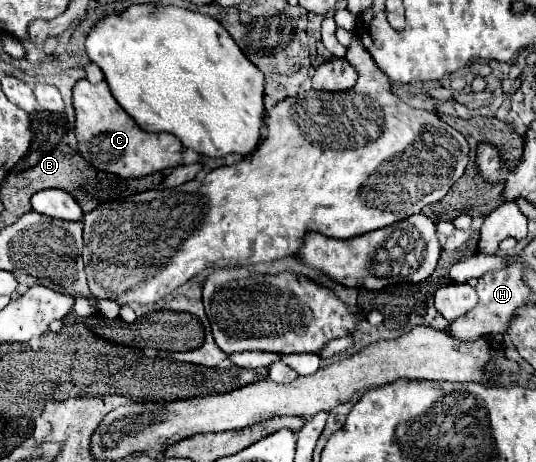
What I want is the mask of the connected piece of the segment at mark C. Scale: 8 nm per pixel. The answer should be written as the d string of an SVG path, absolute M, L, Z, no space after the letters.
M79 80L73 88L73 106L75 138L79 144L79 152L95 168L113 172L121 178L139 178L145 174L161 172L167 166L175 168L181 164L181 142L165 132L155 134L141 130L111 96L105 82L91 84L89 80Z

